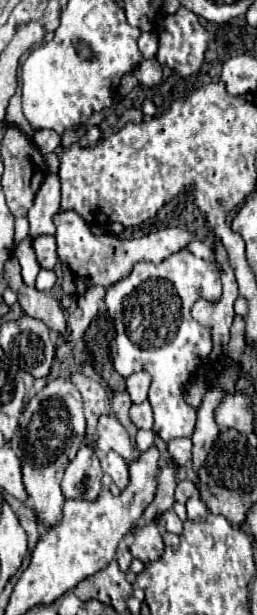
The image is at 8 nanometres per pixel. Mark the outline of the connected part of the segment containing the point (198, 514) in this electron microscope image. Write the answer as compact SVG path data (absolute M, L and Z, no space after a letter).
M196 497L188 499L186 509L188 509L188 519L192 519L192 521L202 521L202 519L206 519L206 515L208 515L208 509L206 509L206 505L202 503L202 499L196 499Z

